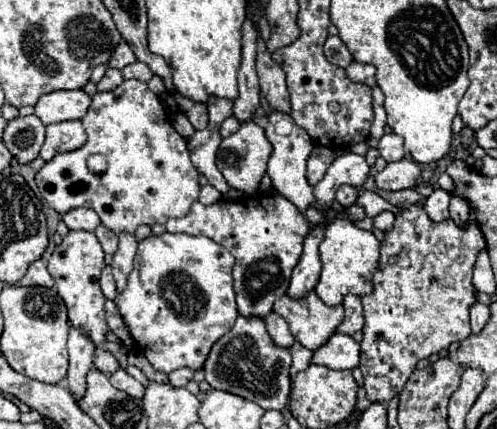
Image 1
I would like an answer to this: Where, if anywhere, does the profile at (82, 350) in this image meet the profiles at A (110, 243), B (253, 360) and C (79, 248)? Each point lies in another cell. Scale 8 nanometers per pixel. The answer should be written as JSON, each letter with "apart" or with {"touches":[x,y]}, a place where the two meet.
{"A":"apart","B":"apart","C":{"touches":[85,335]}}

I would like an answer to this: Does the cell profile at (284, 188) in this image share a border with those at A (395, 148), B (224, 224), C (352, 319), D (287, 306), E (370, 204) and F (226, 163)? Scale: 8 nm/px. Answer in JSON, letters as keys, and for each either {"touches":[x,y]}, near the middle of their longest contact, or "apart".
{"A":"apart","B":{"touches":[290,202]},"C":"apart","D":"apart","E":"apart","F":{"touches":[271,150]}}

